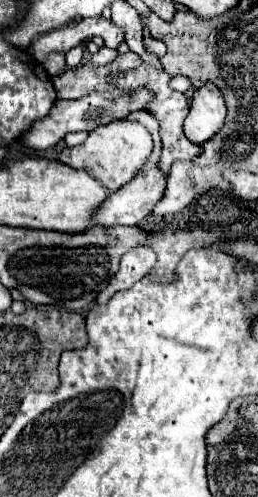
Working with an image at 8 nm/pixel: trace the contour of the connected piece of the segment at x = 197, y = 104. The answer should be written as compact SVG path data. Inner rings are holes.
M207 82L203 88L195 90L193 94L189 116L185 118L185 126L183 126L185 136L193 144L201 144L213 138L223 128L225 116L227 116L227 108L221 90L211 82Z

